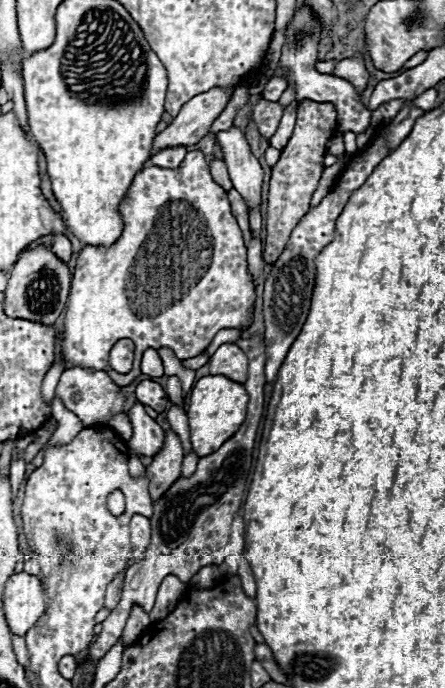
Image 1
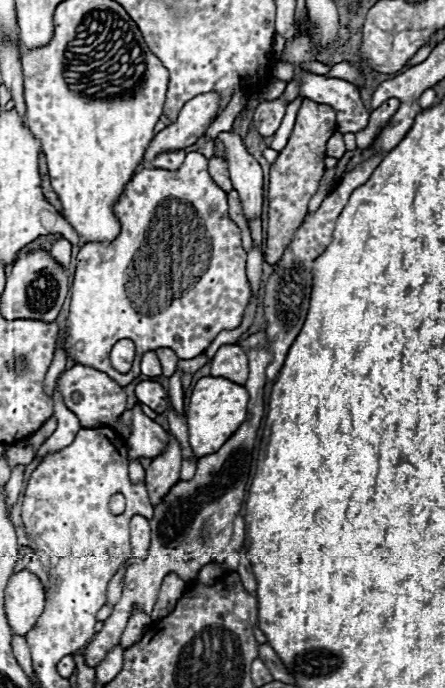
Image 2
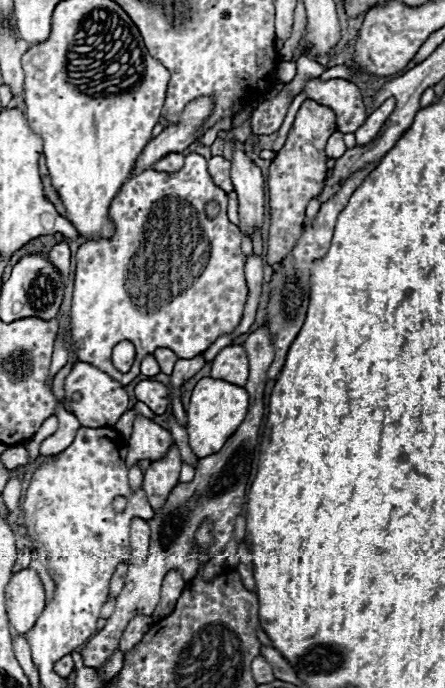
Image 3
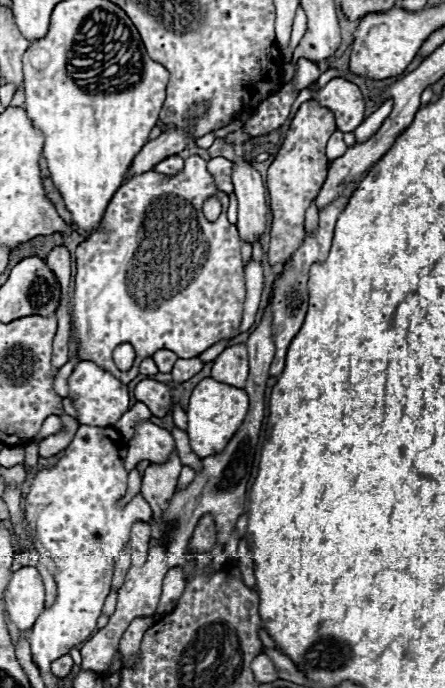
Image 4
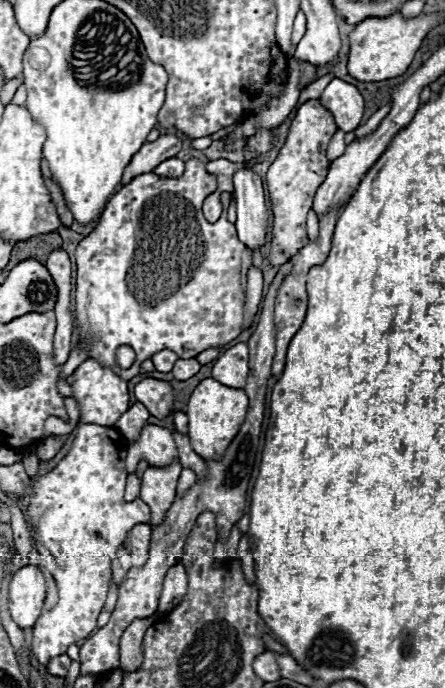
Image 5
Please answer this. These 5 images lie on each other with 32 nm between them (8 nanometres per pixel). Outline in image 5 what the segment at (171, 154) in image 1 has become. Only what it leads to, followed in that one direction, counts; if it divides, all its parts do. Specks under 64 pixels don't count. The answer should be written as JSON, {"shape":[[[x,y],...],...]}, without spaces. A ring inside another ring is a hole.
{"shape":[[[174,156],[174,158],[168,158],[168,160],[164,160],[162,164],[158,164],[158,166],[154,168],[154,172],[160,174],[160,176],[170,176],[170,178],[180,176],[180,174],[184,172],[184,162]]]}

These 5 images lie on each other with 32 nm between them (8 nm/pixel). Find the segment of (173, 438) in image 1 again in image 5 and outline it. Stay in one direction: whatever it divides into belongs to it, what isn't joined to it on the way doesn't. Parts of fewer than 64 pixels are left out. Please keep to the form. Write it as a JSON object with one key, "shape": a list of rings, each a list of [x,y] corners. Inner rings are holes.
{"shape":[[[174,460],[168,466],[150,466],[142,476],[140,498],[146,500],[152,512],[152,526],[158,526],[164,520],[166,508],[170,508],[176,496],[176,482],[180,476],[180,462]]]}

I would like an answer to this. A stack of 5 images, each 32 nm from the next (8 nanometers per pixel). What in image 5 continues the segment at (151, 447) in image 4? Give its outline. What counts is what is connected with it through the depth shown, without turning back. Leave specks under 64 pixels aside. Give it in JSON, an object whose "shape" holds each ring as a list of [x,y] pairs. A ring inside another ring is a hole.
{"shape":[[[146,424],[140,430],[140,436],[128,448],[126,468],[134,470],[134,458],[148,460],[150,466],[166,466],[176,458],[178,450],[172,438],[172,432],[154,424]]]}

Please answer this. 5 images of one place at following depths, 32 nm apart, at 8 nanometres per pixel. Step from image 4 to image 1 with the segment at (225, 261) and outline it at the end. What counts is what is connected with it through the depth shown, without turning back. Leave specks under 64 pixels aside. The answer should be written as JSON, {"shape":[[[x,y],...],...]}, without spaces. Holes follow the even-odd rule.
{"shape":[[[210,135],[198,144],[187,146],[187,151],[184,162],[178,168],[170,170],[146,166],[134,178],[128,198],[120,206],[124,232],[114,248],[82,248],[72,276],[64,324],[60,328],[60,356],[66,368],[80,366],[90,370],[106,370],[118,386],[128,386],[134,378],[140,376],[140,358],[142,352],[148,348],[170,348],[178,360],[188,360],[202,354],[214,334],[222,328],[248,328],[251,324],[242,333],[243,339],[264,333],[264,285],[258,285],[254,290],[254,280],[248,274],[242,230],[232,216],[226,190],[214,182],[202,154],[203,151],[207,151],[205,154],[216,154],[220,151],[220,146],[216,138]],[[122,338],[134,340],[136,346],[134,366],[128,374],[118,374],[108,368],[110,348]]]}

